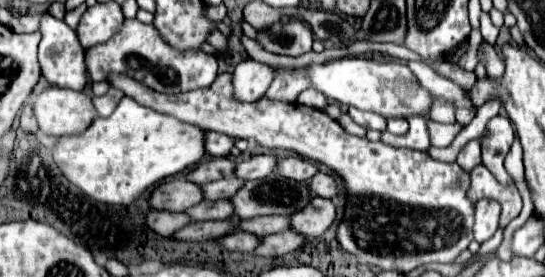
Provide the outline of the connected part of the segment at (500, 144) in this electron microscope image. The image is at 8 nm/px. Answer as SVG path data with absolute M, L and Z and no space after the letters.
M492 117L480 138L482 163L496 175L500 183L512 183L506 173L504 161L506 153L514 141L514 127L508 117Z

